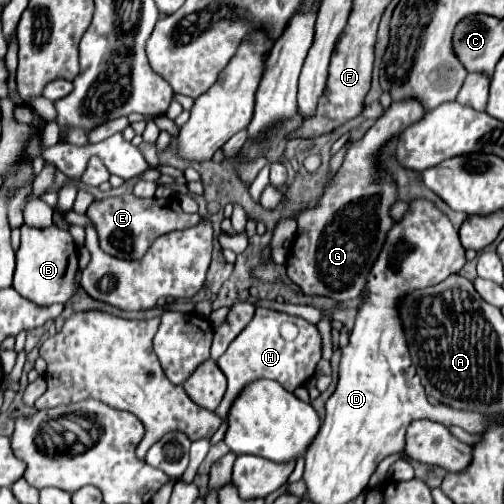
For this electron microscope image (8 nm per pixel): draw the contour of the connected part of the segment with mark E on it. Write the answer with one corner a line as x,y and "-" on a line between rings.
133,194
95,200
89,206
87,216
95,224
101,250
117,258
141,258
141,254
145,254
145,250
153,244
153,238
173,230
193,228
203,220
199,214
185,214
175,196
157,200
157,198
137,198

